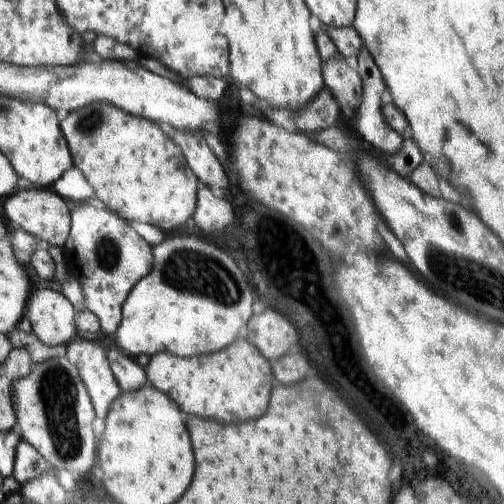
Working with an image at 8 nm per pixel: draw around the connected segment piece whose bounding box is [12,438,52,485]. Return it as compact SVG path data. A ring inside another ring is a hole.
M20 439L18 452L16 453L14 479L20 484L25 485L33 478L38 478L46 472L50 472L52 467L45 458L42 458L34 446L30 446L24 439Z

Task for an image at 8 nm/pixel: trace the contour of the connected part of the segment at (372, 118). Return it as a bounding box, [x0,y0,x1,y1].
[354,42,402,156]

